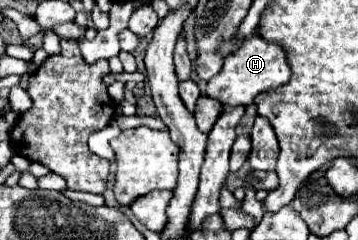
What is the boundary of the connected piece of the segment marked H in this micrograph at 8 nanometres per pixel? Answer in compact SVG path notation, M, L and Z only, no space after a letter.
M256 34L248 40L244 40L236 52L226 56L222 72L206 84L206 96L214 98L226 106L252 104L252 100L262 90L278 88L278 86L286 84L288 78L290 78L290 66L286 60L286 52L280 52L280 48L276 44L270 44Z

